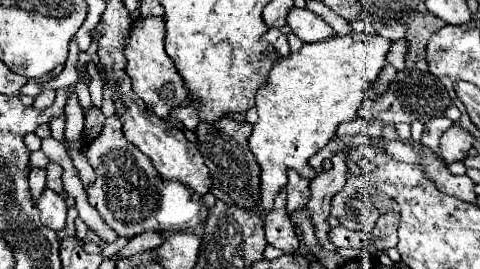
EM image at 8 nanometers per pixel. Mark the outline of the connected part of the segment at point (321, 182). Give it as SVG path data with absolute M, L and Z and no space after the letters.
M341 148L333 154L331 162L333 168L327 172L321 172L321 176L315 176L309 184L311 188L311 198L307 208L311 210L311 220L315 224L315 234L321 246L325 246L327 250L337 250L333 246L333 242L329 240L327 232L329 232L329 224L327 224L327 216L329 216L329 208L331 208L331 198L345 186L347 180L347 154L351 148Z

